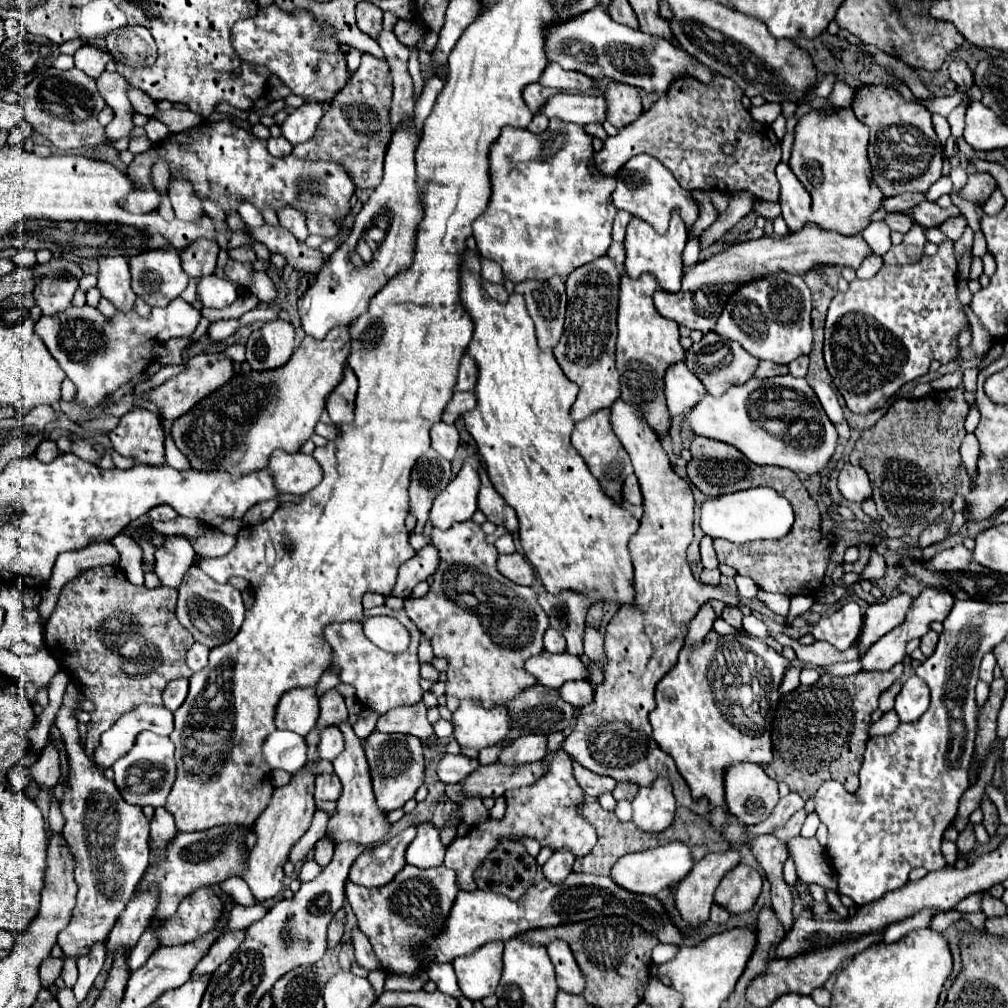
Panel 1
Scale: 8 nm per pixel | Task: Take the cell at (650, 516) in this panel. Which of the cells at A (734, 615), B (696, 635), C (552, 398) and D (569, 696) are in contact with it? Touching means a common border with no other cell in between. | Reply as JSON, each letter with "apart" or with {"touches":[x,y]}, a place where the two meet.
{"A":{"touches":[732,605]},"B":{"touches":[690,622]},"C":{"touches":[631,557]},"D":{"touches":[591,699]}}

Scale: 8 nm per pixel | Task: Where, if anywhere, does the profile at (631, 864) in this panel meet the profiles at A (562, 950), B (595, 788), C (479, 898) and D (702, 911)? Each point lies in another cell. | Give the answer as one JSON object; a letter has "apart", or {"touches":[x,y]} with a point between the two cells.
{"A":"apart","B":"apart","C":{"touches":[628,889]},"D":{"touches":[686,874]}}

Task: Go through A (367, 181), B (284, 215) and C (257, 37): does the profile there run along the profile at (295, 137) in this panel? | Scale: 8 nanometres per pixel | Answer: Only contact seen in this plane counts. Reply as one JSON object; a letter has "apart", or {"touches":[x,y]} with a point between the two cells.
{"A":{"touches":[315,131]},"B":"apart","C":{"touches":[315,101]}}

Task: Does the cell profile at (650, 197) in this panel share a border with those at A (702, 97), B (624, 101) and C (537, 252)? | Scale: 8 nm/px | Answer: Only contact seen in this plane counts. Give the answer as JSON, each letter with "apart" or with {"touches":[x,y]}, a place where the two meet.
{"A":{"touches":[662,165]},"B":"apart","C":{"touches":[612,192]}}

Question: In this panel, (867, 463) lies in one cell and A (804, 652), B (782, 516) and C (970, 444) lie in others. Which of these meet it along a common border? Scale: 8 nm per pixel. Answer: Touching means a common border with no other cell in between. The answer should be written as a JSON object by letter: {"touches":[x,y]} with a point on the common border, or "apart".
{"A":"apart","B":"apart","C":{"touches":[962,458]}}

